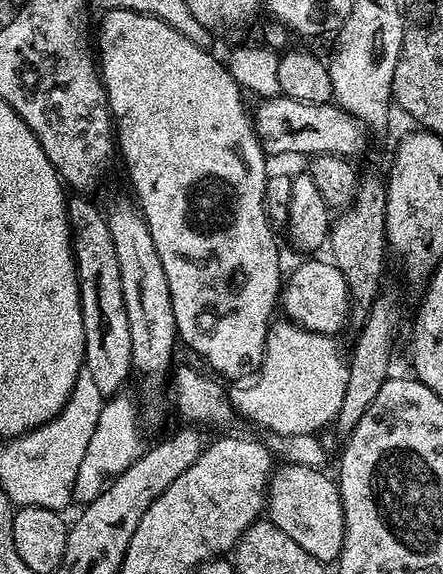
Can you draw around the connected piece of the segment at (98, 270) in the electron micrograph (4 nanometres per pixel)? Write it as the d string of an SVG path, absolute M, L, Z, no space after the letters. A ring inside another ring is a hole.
M75 195L72 196L67 202L67 221L71 225L71 243L75 250L75 270L79 276L79 294L81 295L81 315L83 316L83 322L85 323L85 355L83 356L83 364L85 371L93 375L97 391L101 391L101 395L104 399L112 398L120 392L124 387L123 384L127 381L127 376L132 376L133 370L131 367L131 356L133 355L133 343L129 343L129 315L125 315L125 295L121 291L121 267L117 263L117 251L113 247L113 235L109 231L107 226L107 218L91 201L86 201L86 196Z

